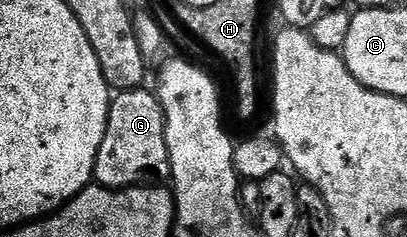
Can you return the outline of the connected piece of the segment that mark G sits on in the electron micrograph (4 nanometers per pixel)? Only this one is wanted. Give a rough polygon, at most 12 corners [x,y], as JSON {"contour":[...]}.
{"contour":[[145,87],[110,101],[94,180],[170,180],[166,115]]}

